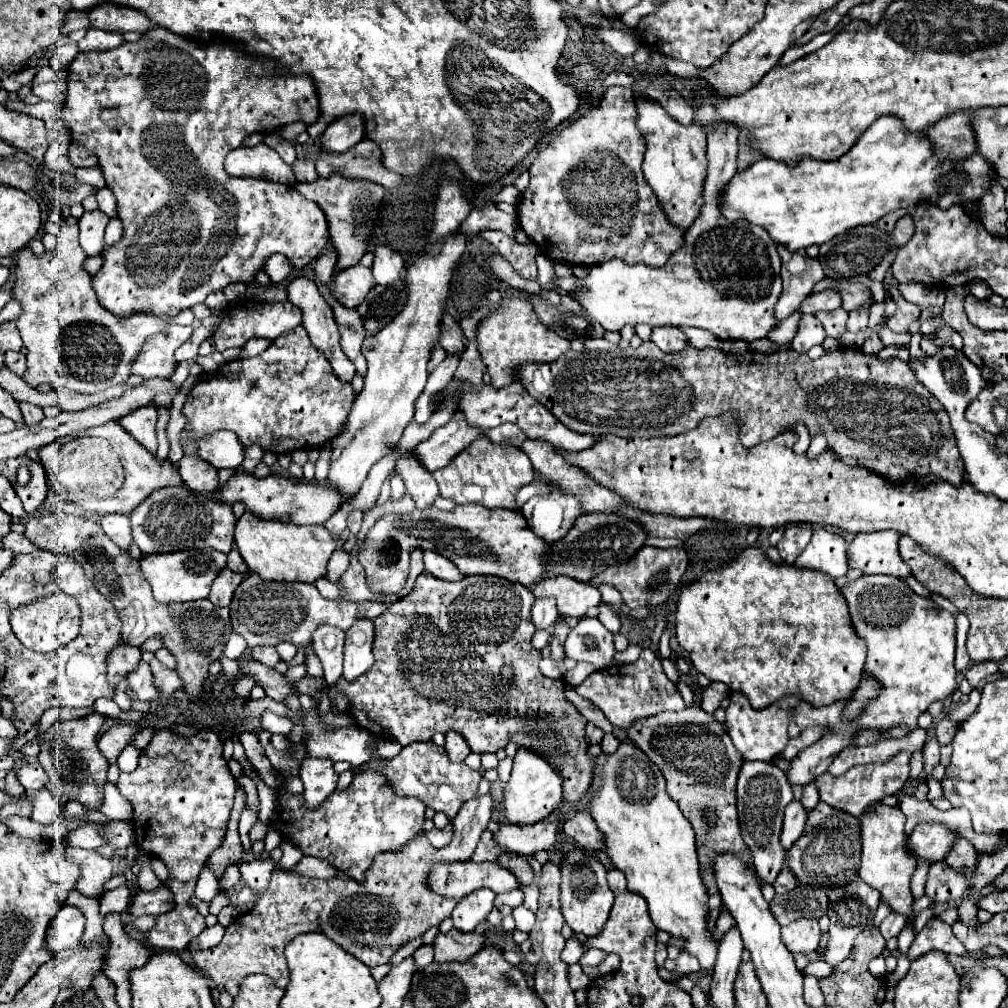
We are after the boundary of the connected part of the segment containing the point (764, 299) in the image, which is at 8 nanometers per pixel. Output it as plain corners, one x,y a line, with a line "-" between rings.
705,124
705,130
707,130
707,180
703,182
703,208
699,212
699,216
695,218
695,224
691,224
691,228
685,232
685,244
679,252
675,252
671,256
671,260
663,266
663,268
649,268
645,264
633,264
629,266
627,262
623,260
609,260
609,262
603,262
603,264
595,264
589,268
589,276
583,278
583,284
585,284
585,292
583,290
577,290
577,296
579,296
579,304
587,310
587,314
597,320
605,330
621,330
625,324
629,326
635,326
635,324
649,324
649,326
693,326
693,328
703,328
703,330
709,330
713,332
719,340
743,340
743,342
753,342
753,340
761,340
765,338
771,330
777,328
777,320
775,320
775,300
779,300
781,296
781,276
779,276
779,270
781,270
781,260
779,260
779,254
777,254
777,244
767,236
765,228
759,228
759,226
751,226
751,224
745,224
743,226
749,226
751,230
745,230
741,226
737,226
735,222
729,222
721,210
719,210
719,196
723,192
723,188
729,184
731,176
735,176
737,172
737,132
735,132
735,124

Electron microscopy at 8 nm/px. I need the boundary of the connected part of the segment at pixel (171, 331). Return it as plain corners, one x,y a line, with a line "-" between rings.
168,324
164,333
151,336
143,344
131,372
145,378
169,378
175,364
173,352
189,340
192,332
190,326

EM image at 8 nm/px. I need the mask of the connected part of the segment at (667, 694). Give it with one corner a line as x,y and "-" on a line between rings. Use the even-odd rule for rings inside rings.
645,648
641,652
639,660
635,660
631,664
623,664
623,666
615,666
613,664
609,668
603,668
603,670
593,672
575,690
583,698
591,700
607,716
607,720
611,724
615,724
615,726
619,726
623,730
629,728
629,724
633,720
647,718
647,716
659,714
663,710
683,710
685,708
685,702
679,696
675,684
663,672
661,658
651,648

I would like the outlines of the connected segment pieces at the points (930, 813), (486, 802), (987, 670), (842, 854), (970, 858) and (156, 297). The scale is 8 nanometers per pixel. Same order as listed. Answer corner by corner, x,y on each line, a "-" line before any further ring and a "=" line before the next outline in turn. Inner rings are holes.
905,796
901,802
899,802
899,808
901,812
907,816
907,822
905,822
905,832
909,834
919,822
939,822
941,818
941,812
937,808
933,808
929,804
929,800
925,802
919,802
915,796
=
491,792
463,804
455,816
455,836
447,848
431,848
425,834
419,834
401,850
379,854
367,870
367,880
363,884
357,884
347,876
317,880
273,872
271,882
267,890
259,894
255,908
231,922
225,928
223,940
215,948
191,952
193,966
219,986
227,980
239,982
249,974
267,974
273,980
287,978
285,946
295,936
307,932
323,932
369,968
387,964
397,948
423,936
425,930
439,926
451,916
457,900
431,892
431,888
427,888
427,872
431,870
431,864
471,860
481,834
491,820
493,804
=
983,662
983,664
973,664
973,666
965,672
965,678
971,682
971,686
977,686
977,682
995,676
997,672
999,672
997,662
=
819,802
807,818
803,836
787,850
787,864
791,872
797,876
801,884
817,886
817,888
837,888
849,884
857,878
861,862
861,834
859,834
859,818
835,810
829,804
-
821,854
831,854
831,858
821,858
=
955,838
955,844
951,846
951,852
947,852
945,862
949,866
953,866
955,870
963,870
969,874
969,882
971,882
971,874
975,870
975,848
969,840
965,838
=
151,28
151,30
143,32
139,36
139,40
123,42
121,46
111,48
111,50
79,52
75,56
75,60
71,62
71,66
67,68
64,80
67,82
67,100
61,108
61,120
67,126
67,130
71,130
71,142
87,148
89,152
93,152
99,158
107,188
111,188
117,198
119,220
123,222
123,228
125,228
123,240
117,246
107,248
103,252
105,264
93,276
93,288
99,296
99,302
115,316
125,318
131,312
147,312
147,314
161,316
161,318
173,318
179,314
179,310
201,304
211,292
223,290
225,286
229,286
233,282
251,282
253,274
257,270
261,270
265,260
275,252
285,254
289,258
291,266
301,270
329,246
329,224
327,224
325,212
315,202
303,198
293,186
277,184
277,182
263,182
263,180
241,180
241,178
229,176
223,170
223,160
225,160
227,152
241,146
249,134
273,132
273,130
277,130
285,124
297,122
297,120
303,120
305,124
313,124
317,120
319,102
317,102
317,92
313,86
313,80
309,76
273,76
271,62
255,60
255,58
247,60
239,52
239,48
231,42
217,40
211,44
195,44
179,34
169,32
167,28

